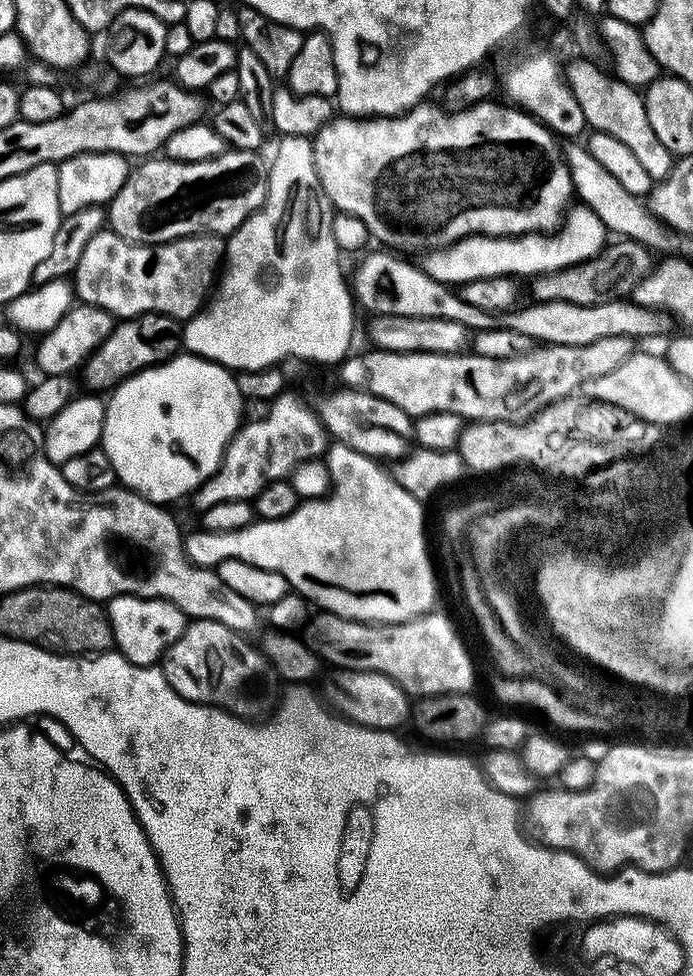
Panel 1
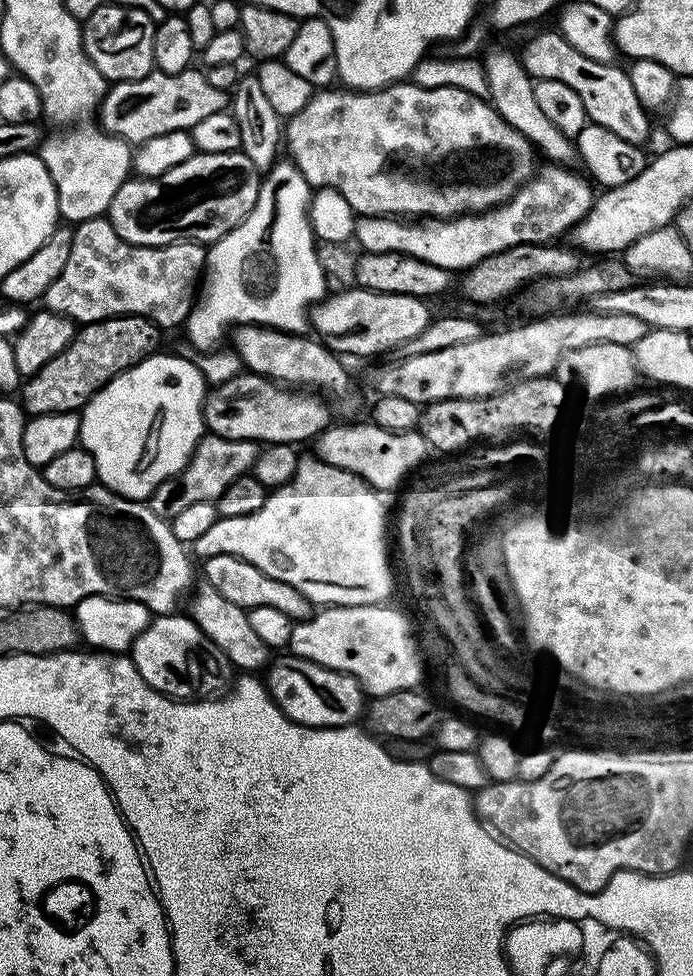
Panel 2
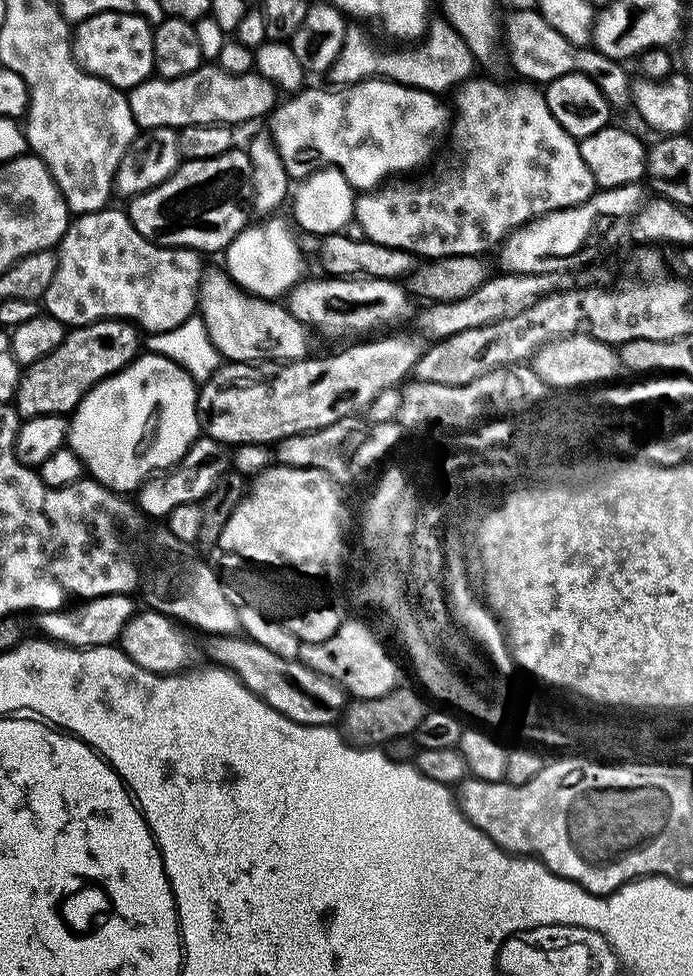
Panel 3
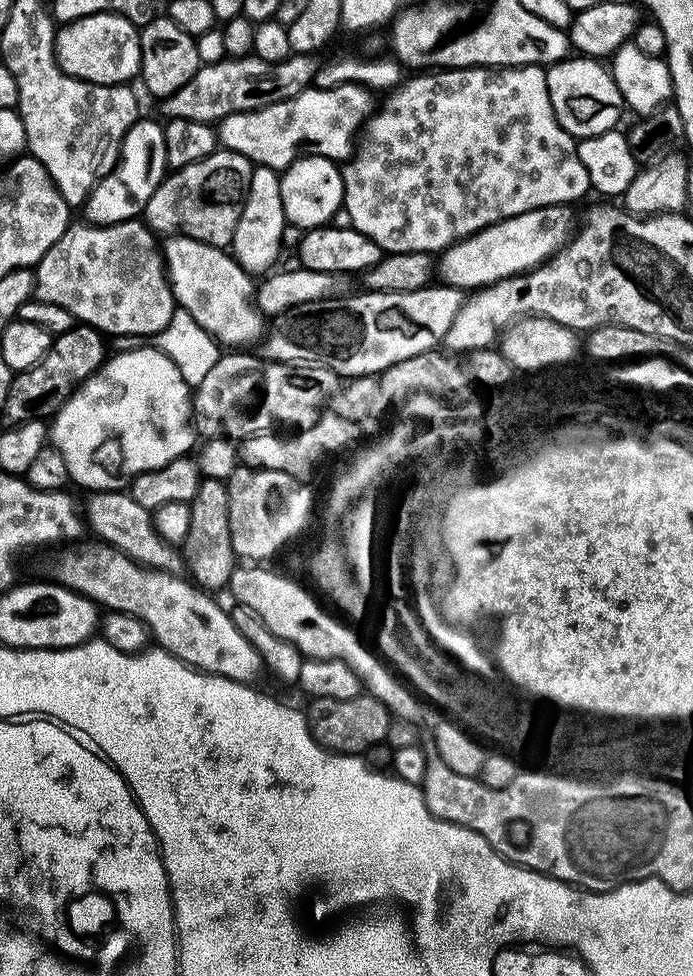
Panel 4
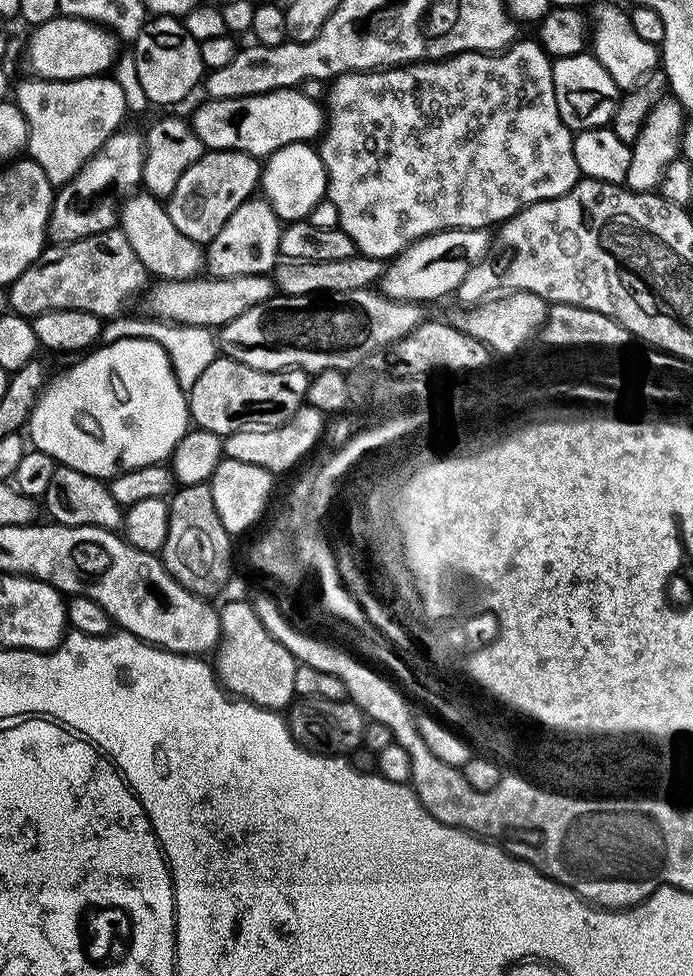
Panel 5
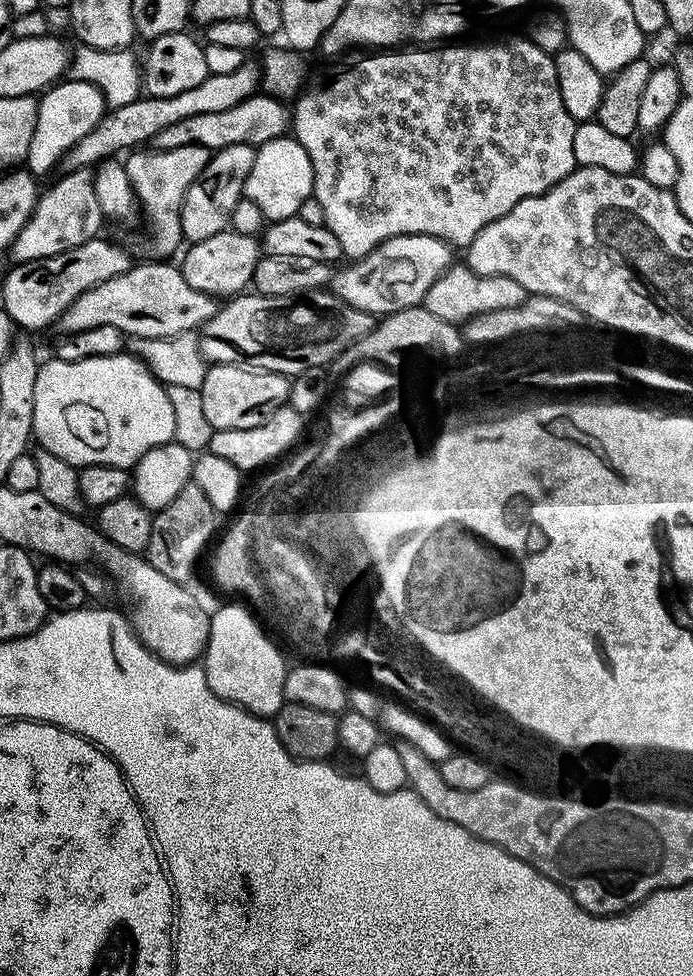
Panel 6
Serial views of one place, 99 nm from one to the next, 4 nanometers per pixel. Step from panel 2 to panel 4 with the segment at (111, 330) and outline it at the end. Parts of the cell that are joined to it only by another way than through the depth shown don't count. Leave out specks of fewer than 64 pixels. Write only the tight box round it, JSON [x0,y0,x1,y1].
[2,326,105,425]

